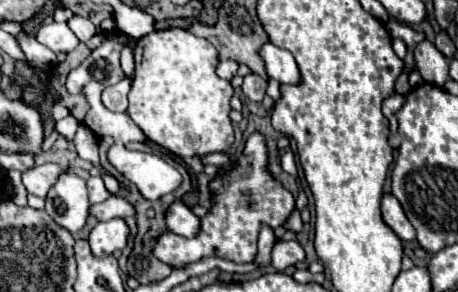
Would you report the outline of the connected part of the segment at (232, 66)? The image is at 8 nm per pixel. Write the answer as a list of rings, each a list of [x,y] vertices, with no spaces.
[[[228,59],[228,61],[222,61],[220,65],[218,65],[218,75],[222,77],[222,79],[232,79],[234,75],[236,75],[236,71],[238,71],[238,61],[232,61],[232,59]]]

